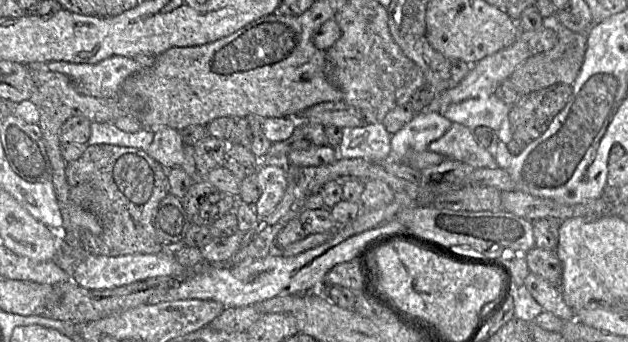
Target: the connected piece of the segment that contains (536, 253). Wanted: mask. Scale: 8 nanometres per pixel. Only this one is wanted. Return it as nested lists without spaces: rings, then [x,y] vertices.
[[[535,246],[526,252],[525,258],[530,272],[541,276],[551,285],[561,288],[563,265],[556,250],[547,250]]]

